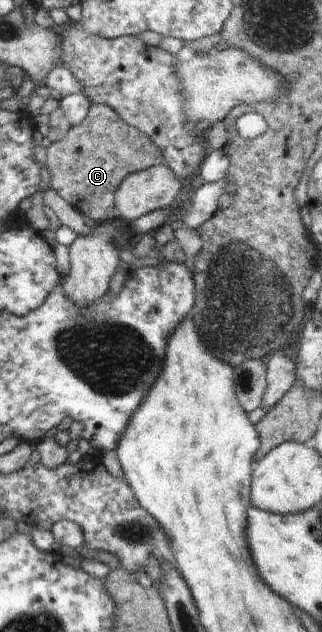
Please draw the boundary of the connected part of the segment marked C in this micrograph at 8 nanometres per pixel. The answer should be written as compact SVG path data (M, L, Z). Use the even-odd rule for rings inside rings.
M91 103L86 118L72 125L62 139L52 142L47 148L47 161L44 166L50 172L49 188L55 190L68 204L79 210L88 226L96 227L105 221L116 220L113 210L114 194L124 178L147 169L158 160L161 160L159 148L146 133L126 124L111 106Z

